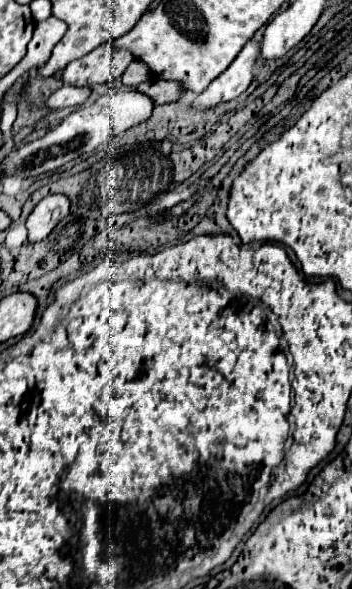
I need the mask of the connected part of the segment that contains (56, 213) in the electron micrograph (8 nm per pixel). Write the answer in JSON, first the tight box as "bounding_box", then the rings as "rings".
{"bounding_box":[27,194,69,242],"rings":[[[53,194],[43,198],[31,216],[27,218],[27,230],[29,230],[29,242],[39,242],[47,238],[53,228],[69,214],[69,200],[63,194]]]}

